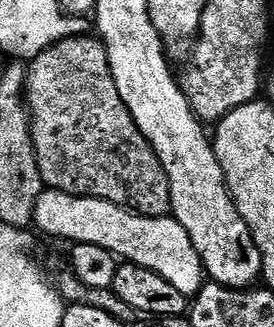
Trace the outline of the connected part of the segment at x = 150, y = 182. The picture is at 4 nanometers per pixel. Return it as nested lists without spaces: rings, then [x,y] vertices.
[[[86,34],[62,39],[31,60],[27,72],[32,140],[45,188],[105,199],[151,219],[167,216],[172,198],[166,169],[118,97],[118,85],[114,85],[108,54],[99,38]]]

